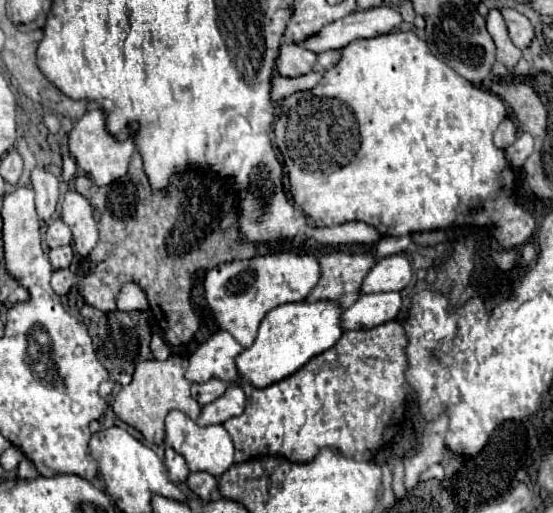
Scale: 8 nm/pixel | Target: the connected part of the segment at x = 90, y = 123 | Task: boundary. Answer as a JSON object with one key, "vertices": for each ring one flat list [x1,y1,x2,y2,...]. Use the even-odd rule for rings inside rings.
{"vertices":[[93,109,93,111,87,111,77,123,75,127,71,129,69,133,69,151,71,155,75,157,77,165,89,175,93,177,93,181,97,185,107,185,107,183,113,183,115,179,121,179,125,173,127,173,127,167,129,167,129,161,131,161,131,155,135,151,135,133,137,133,137,123,131,123,129,125,129,137,119,141,117,137,113,137,109,131,107,131,107,117,101,109]]}

